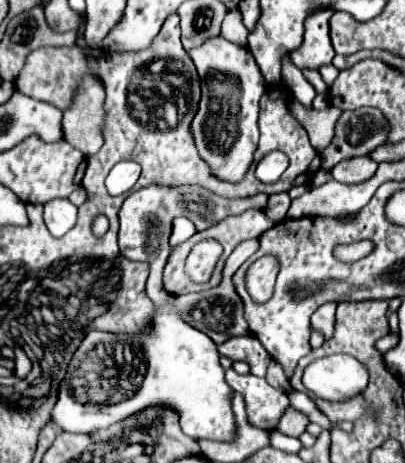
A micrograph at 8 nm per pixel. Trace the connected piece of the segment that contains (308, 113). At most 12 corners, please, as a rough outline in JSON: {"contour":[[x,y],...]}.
{"contour":[[296,100],[289,108],[321,152],[332,141],[342,111],[329,105],[316,111]]}

